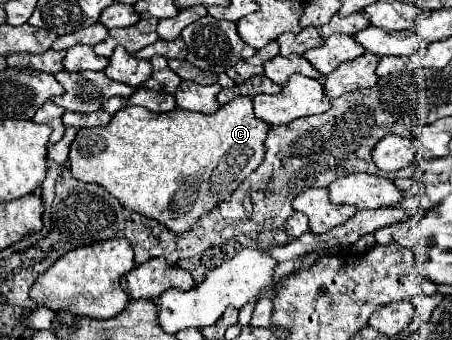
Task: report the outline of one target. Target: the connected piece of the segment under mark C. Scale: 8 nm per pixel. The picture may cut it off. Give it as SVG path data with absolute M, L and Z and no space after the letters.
M235 97L213 115L183 109L157 115L145 107L125 107L107 127L79 129L71 145L69 169L79 181L103 185L125 209L157 217L161 225L181 233L261 165L267 131L269 125L253 115L249 97Z

